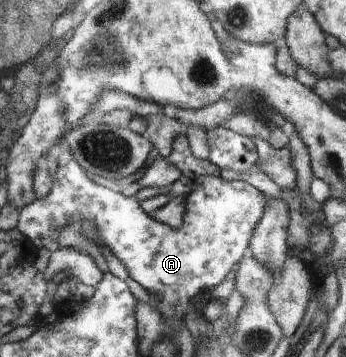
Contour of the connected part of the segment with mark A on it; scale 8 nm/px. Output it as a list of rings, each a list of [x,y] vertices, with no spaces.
[[[65,144],[53,152],[57,156],[58,168],[51,191],[47,197],[37,199],[19,211],[17,231],[27,239],[45,237],[56,239],[63,233],[63,227],[73,221],[93,221],[99,229],[103,243],[125,265],[130,278],[157,299],[155,308],[171,329],[183,325],[185,309],[193,297],[197,297],[204,290],[213,290],[225,279],[233,265],[243,258],[243,253],[250,246],[254,231],[266,211],[266,196],[254,186],[243,180],[225,180],[220,176],[203,175],[193,180],[191,193],[184,198],[183,225],[179,229],[171,229],[152,219],[134,196],[125,196],[121,192],[111,191],[91,181],[89,174],[75,161],[75,157]]]

